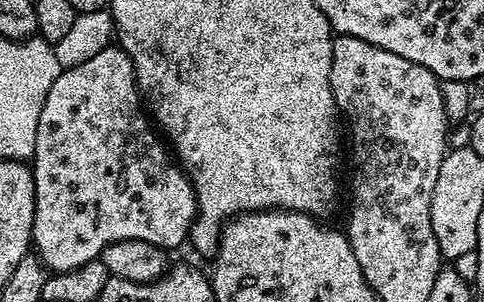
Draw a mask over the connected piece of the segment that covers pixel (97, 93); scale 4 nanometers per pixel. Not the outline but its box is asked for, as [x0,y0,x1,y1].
[32,43,198,273]

